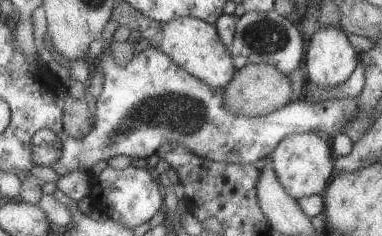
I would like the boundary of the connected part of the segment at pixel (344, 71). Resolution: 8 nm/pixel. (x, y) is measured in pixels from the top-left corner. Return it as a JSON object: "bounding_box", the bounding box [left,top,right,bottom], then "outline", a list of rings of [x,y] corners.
{"bounding_box":[304,26,359,89],"outline":[[[318,26],[309,33],[310,44],[304,56],[307,80],[321,89],[343,83],[359,63],[346,33],[335,26]]]}

